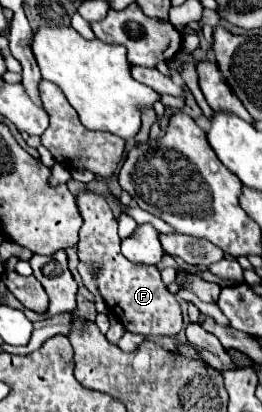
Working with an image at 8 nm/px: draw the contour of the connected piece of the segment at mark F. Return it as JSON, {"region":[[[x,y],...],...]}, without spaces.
{"region":[[[79,193],[77,205],[83,217],[83,227],[79,233],[79,261],[87,265],[99,265],[95,281],[99,293],[105,299],[109,311],[121,319],[123,327],[131,333],[141,335],[167,335],[173,337],[183,329],[183,313],[173,293],[163,285],[159,269],[155,265],[135,265],[127,261],[121,253],[121,239],[117,233],[117,219],[113,217],[103,195],[97,193]]]}

